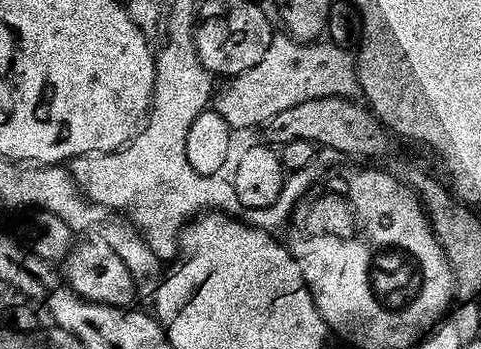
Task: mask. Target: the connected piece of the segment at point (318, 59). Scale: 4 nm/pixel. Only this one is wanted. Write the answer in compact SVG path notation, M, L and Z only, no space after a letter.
M275 31L261 63L249 67L249 71L241 71L224 85L227 86L220 93L218 90L214 94L213 110L231 130L256 128L273 119L277 111L297 107L297 103L305 103L309 99L354 98L360 92L359 67L356 54L350 49L337 47L326 39L318 43L304 43L286 32Z

